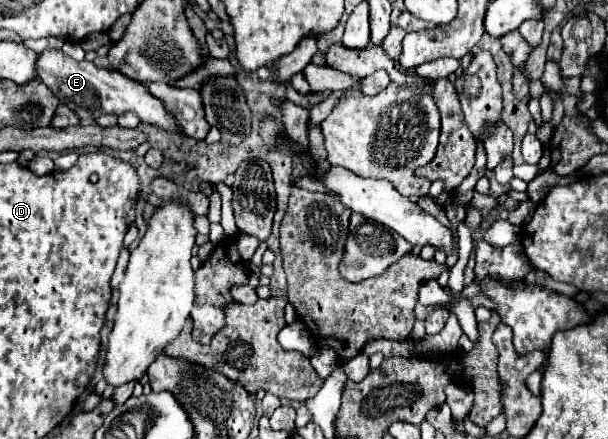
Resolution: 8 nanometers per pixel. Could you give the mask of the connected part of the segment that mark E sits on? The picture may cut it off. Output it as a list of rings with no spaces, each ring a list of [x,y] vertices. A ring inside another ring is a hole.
[[[44,49],[38,53],[38,79],[56,93],[60,103],[68,105],[72,111],[76,111],[82,119],[82,123],[92,123],[96,117],[104,113],[120,115],[122,111],[134,111],[142,123],[156,125],[164,131],[178,133],[178,125],[174,123],[174,117],[166,113],[160,99],[150,95],[144,85],[132,81],[130,77],[112,71],[96,67],[90,61],[74,61],[72,57],[66,57],[60,49]]]

